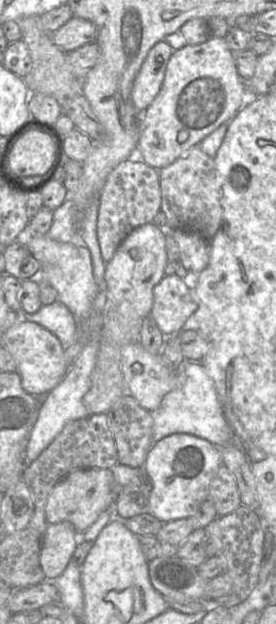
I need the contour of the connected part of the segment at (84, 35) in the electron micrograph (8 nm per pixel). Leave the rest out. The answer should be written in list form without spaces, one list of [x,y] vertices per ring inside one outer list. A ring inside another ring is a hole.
[[[74,16],[52,34],[53,42],[66,53],[95,42],[96,38],[97,28],[95,24]]]

